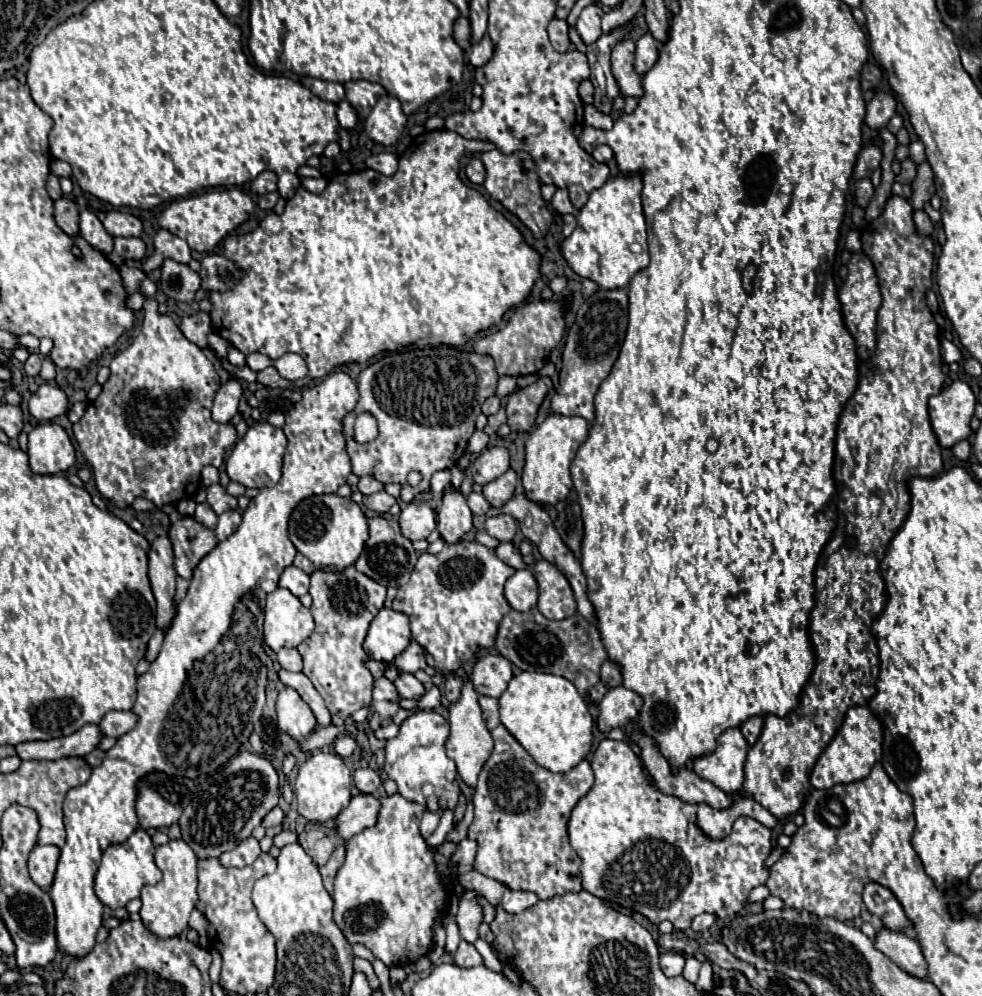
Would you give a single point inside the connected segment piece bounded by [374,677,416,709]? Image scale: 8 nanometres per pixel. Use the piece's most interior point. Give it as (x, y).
(383, 689)

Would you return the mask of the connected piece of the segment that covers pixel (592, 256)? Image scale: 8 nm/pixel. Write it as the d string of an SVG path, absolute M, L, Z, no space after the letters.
M618 175L596 189L576 217L576 231L562 243L568 265L584 279L592 279L600 289L626 289L630 279L648 267L646 219L641 202L640 175Z

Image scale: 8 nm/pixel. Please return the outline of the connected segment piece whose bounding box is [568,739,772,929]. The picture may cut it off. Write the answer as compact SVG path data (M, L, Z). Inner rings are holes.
M602 739L594 751L592 769L596 775L594 787L578 801L568 821L570 845L582 859L580 873L584 891L634 909L656 925L668 919L676 929L688 929L692 919L700 913L716 913L720 919L736 917L744 907L748 893L766 883L768 869L764 869L764 861L772 851L770 829L756 819L738 817L726 839L710 839L698 827L698 805L682 803L676 795L658 791L658 787L648 781L640 759L628 741Z

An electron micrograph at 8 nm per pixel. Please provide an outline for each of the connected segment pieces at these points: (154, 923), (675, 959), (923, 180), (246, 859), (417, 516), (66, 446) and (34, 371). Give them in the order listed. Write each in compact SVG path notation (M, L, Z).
M172 839L166 845L156 847L154 853L154 861L158 865L158 869L162 871L162 881L156 885L148 885L142 889L142 909L140 909L140 917L146 923L146 927L156 933L158 937L166 939L166 937L174 937L180 935L186 927L188 927L188 919L192 909L196 907L198 901L198 877L196 877L196 855L192 851L192 847L182 841L182 839Z
M662 953L660 955L660 967L666 977L678 977L684 969L684 955L680 953Z
M920 163L918 165L918 175L912 183L914 195L910 199L914 209L922 209L926 201L930 201L930 197L936 193L936 183L934 183L934 171L930 167L930 163Z
M248 837L246 841L238 843L238 847L234 847L228 853L220 855L220 863L224 867L246 867L250 863L254 863L254 859L262 853L258 841L254 837Z
M408 503L400 513L400 527L410 541L426 539L436 529L436 513L426 503Z
M38 423L28 433L28 457L34 473L56 475L76 463L76 449L58 423Z
M30 353L28 361L24 363L24 369L26 369L26 375L30 377L36 377L40 373L40 367L42 367L42 357L38 353Z

